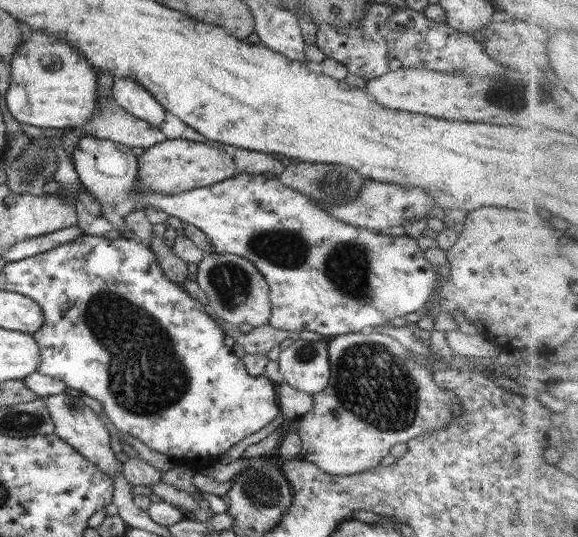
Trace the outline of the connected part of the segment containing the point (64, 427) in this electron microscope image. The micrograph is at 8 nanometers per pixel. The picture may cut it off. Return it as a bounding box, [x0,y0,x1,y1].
[41,393,124,480]

